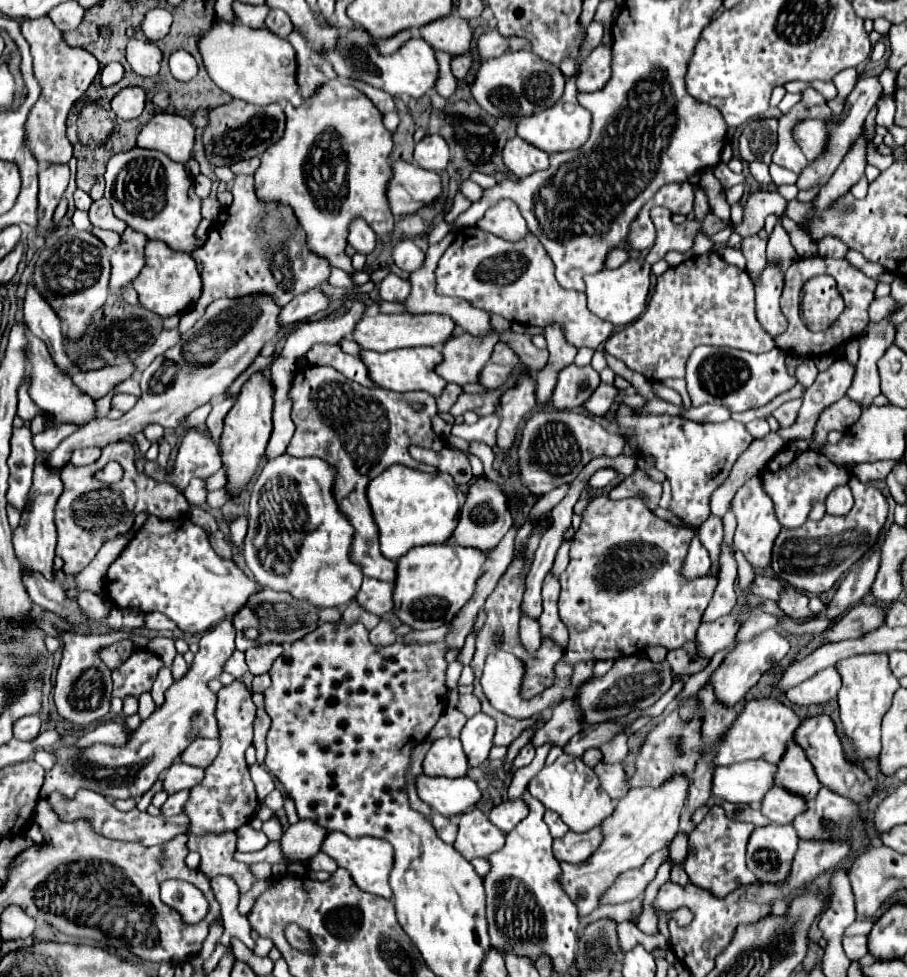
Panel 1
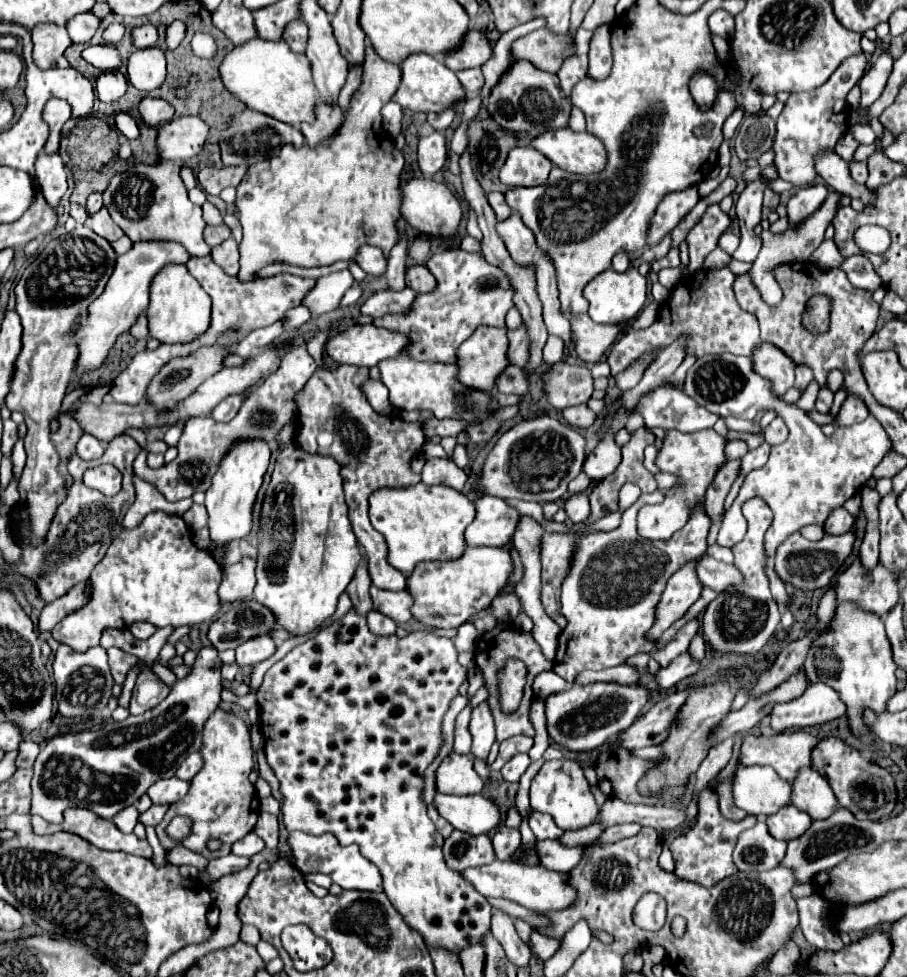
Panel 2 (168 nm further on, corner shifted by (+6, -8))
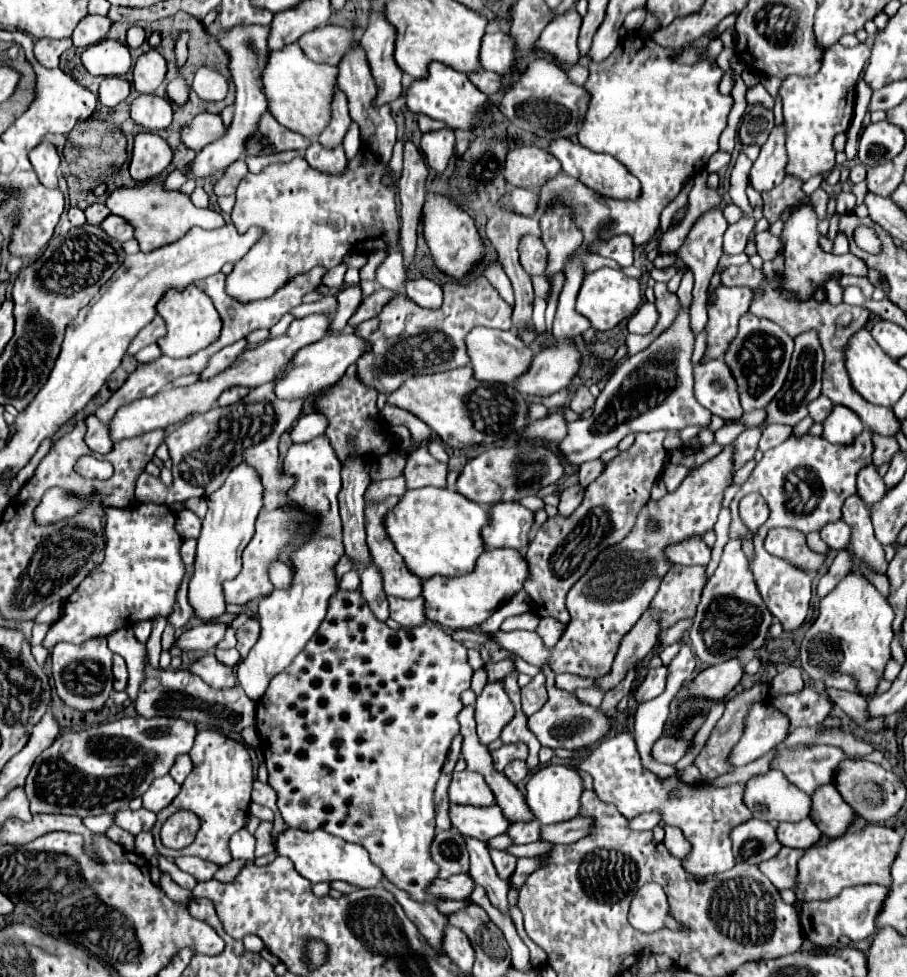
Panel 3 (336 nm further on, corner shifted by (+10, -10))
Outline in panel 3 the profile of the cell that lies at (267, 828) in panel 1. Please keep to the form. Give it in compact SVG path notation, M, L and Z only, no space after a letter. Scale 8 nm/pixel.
M260 821L254 837L256 837L256 857L262 857L262 855L268 855L274 851L272 821Z

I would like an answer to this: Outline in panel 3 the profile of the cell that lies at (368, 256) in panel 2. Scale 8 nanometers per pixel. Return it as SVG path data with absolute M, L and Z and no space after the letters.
M392 251L376 269L376 283L388 287L392 291L402 291L404 283L408 281L408 273L402 265L400 251Z

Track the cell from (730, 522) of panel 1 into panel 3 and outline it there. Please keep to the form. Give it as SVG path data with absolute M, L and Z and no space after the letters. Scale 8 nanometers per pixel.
M754 459L748 461L742 468L740 468L735 473L732 483L735 485L743 484L754 470L756 464L757 462Z

